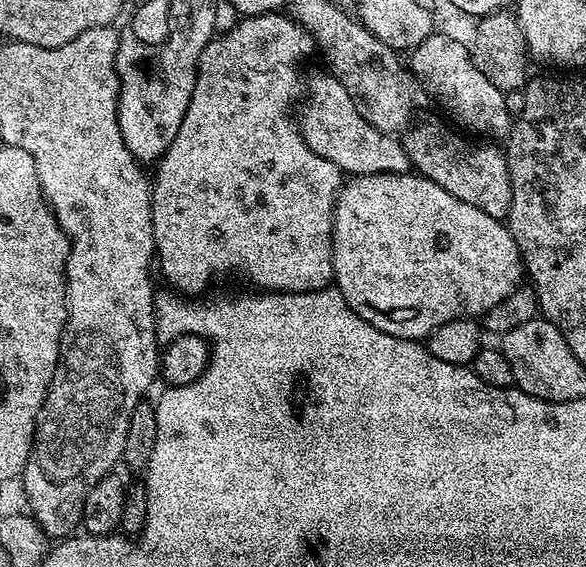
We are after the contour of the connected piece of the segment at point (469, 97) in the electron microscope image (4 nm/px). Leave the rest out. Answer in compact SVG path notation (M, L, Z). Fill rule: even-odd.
M433 32L408 56L408 68L417 83L440 100L464 126L480 134L505 135L512 117L506 110L505 93L474 66L469 47L450 37Z

